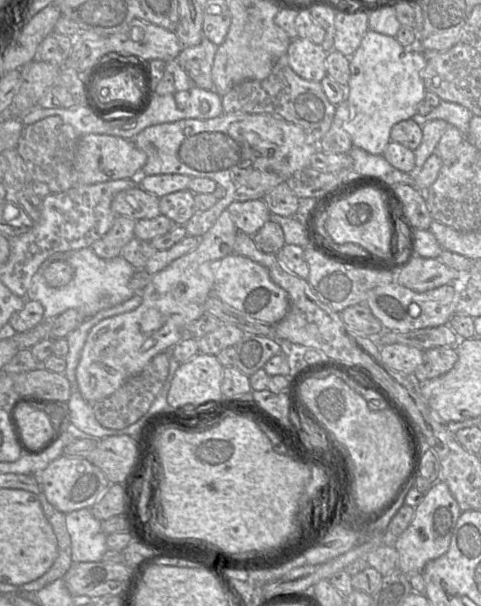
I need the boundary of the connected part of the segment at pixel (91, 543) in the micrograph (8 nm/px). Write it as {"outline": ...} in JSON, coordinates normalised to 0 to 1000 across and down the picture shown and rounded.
{"outline":[[[187,838],[162,840],[135,850],[139,875],[148,888],[150,929],[210,926],[222,908],[222,883],[210,875],[210,860],[193,851]]]}

